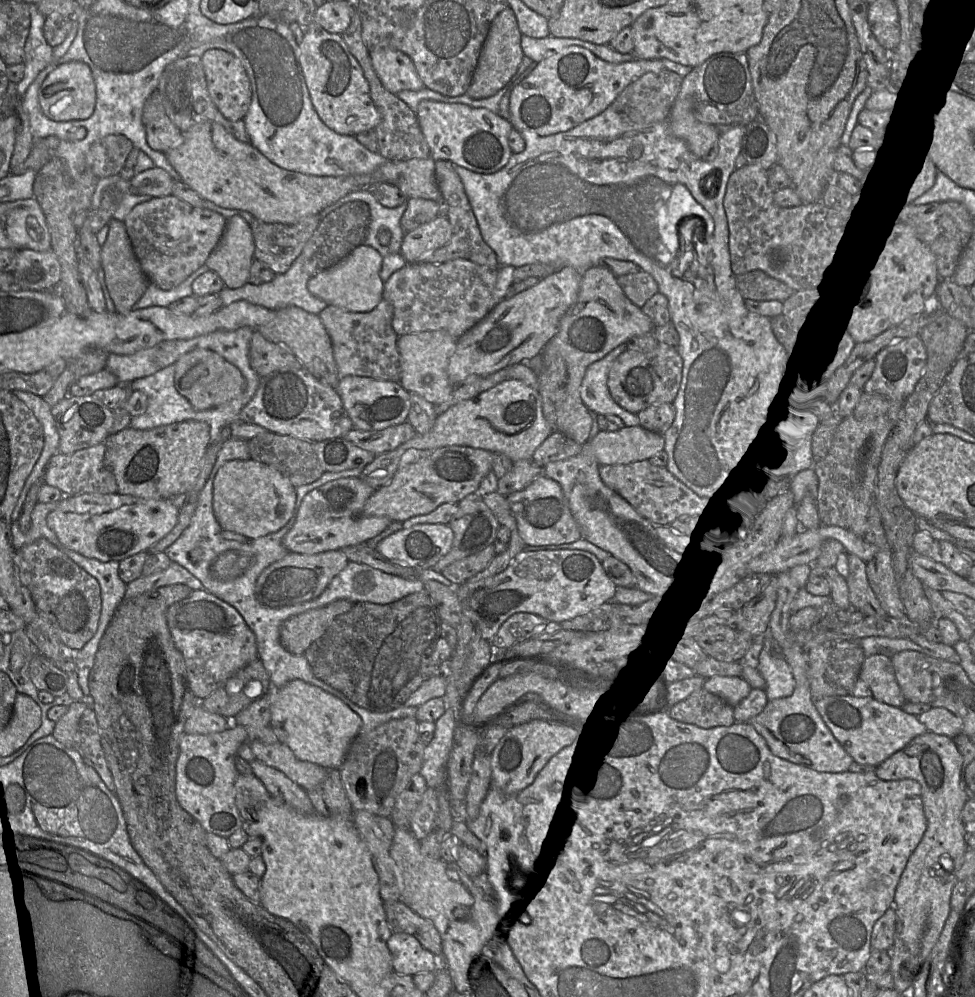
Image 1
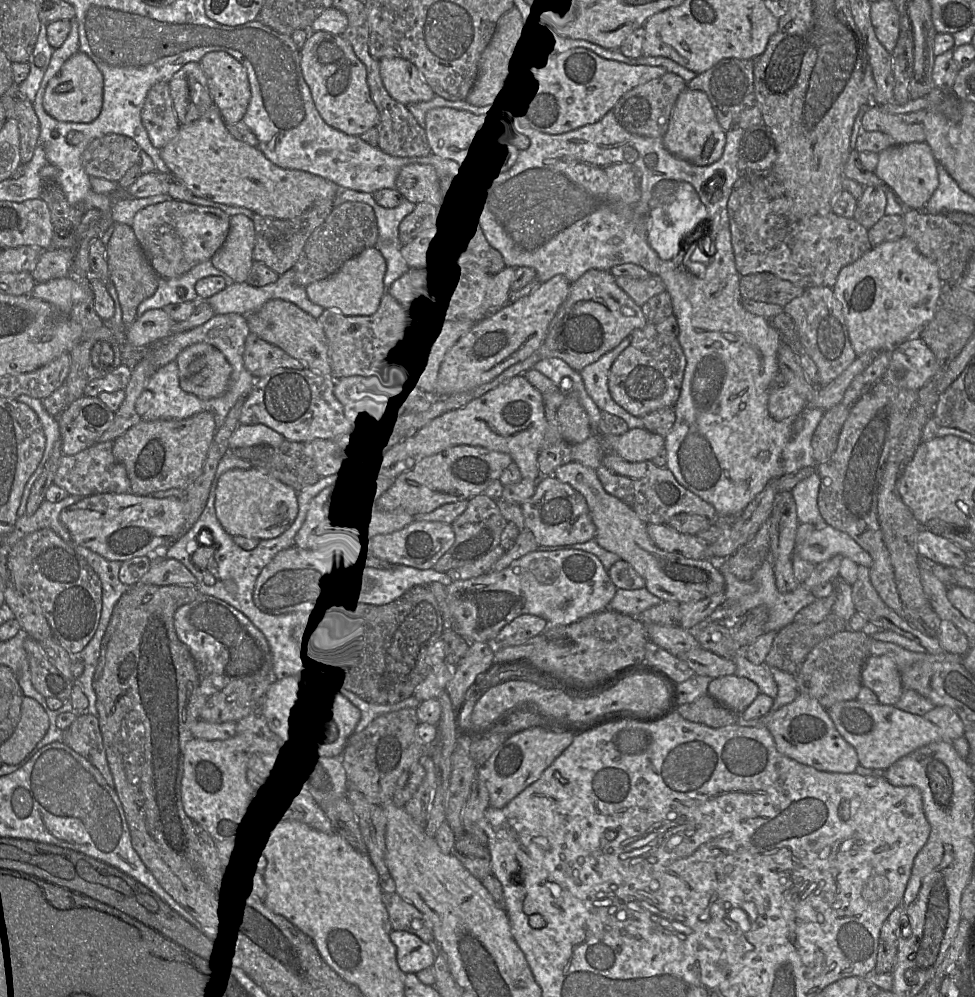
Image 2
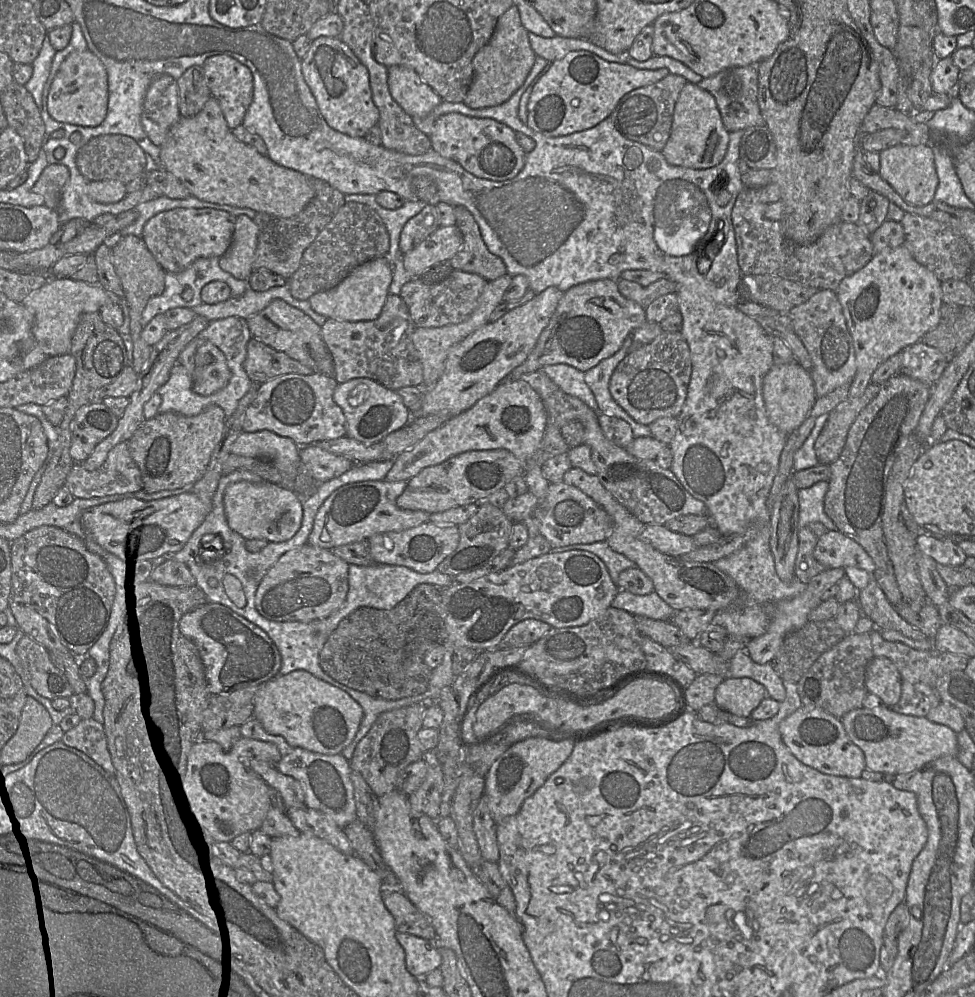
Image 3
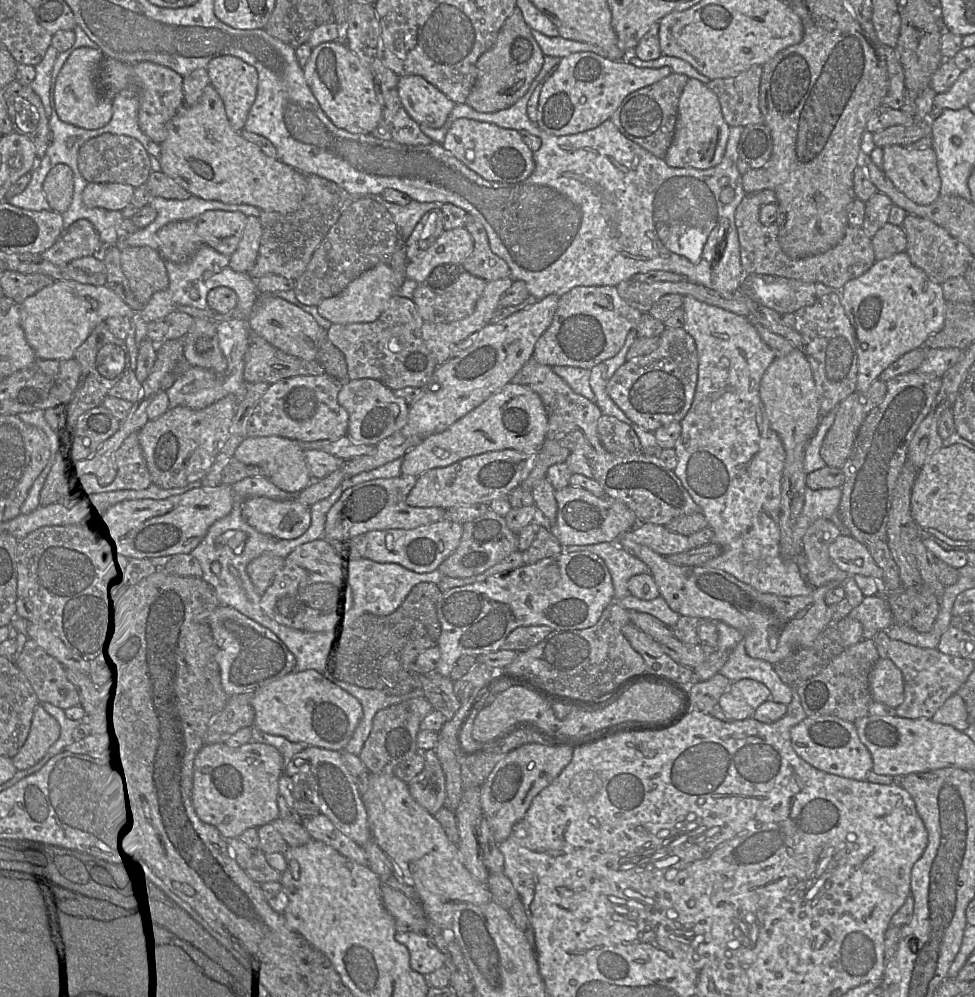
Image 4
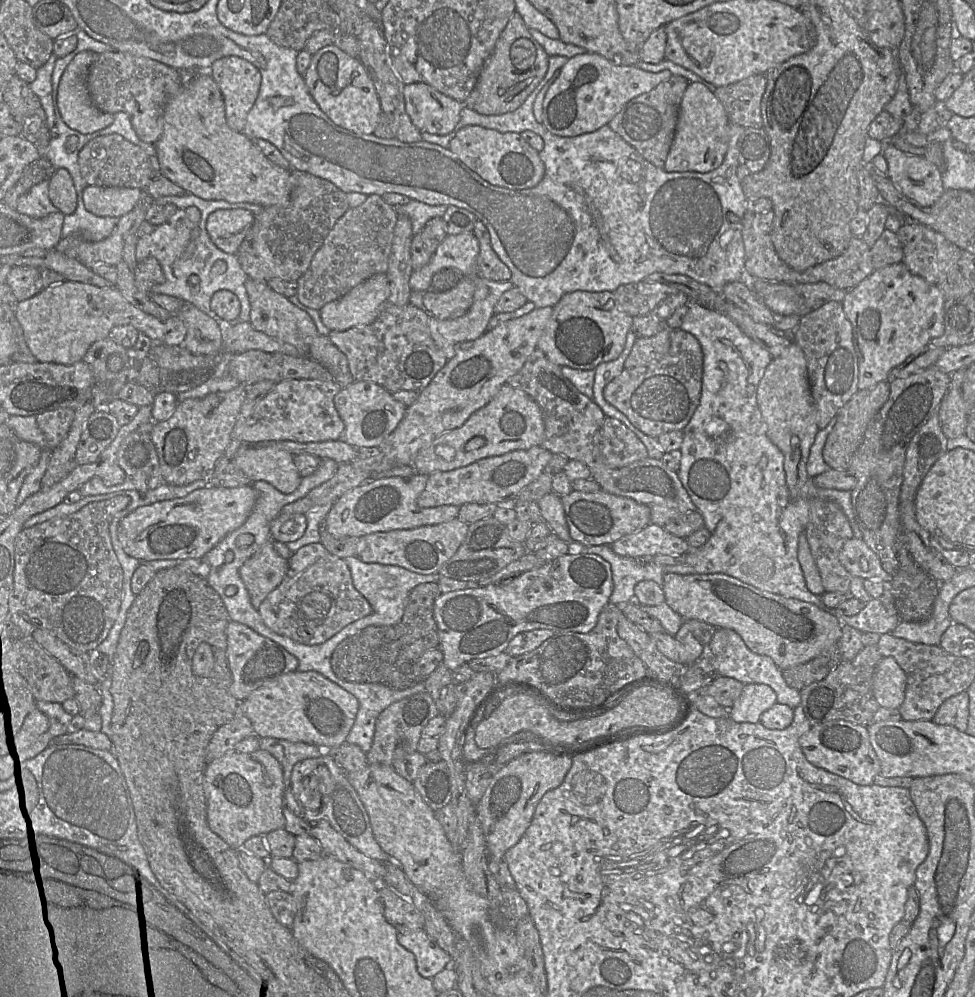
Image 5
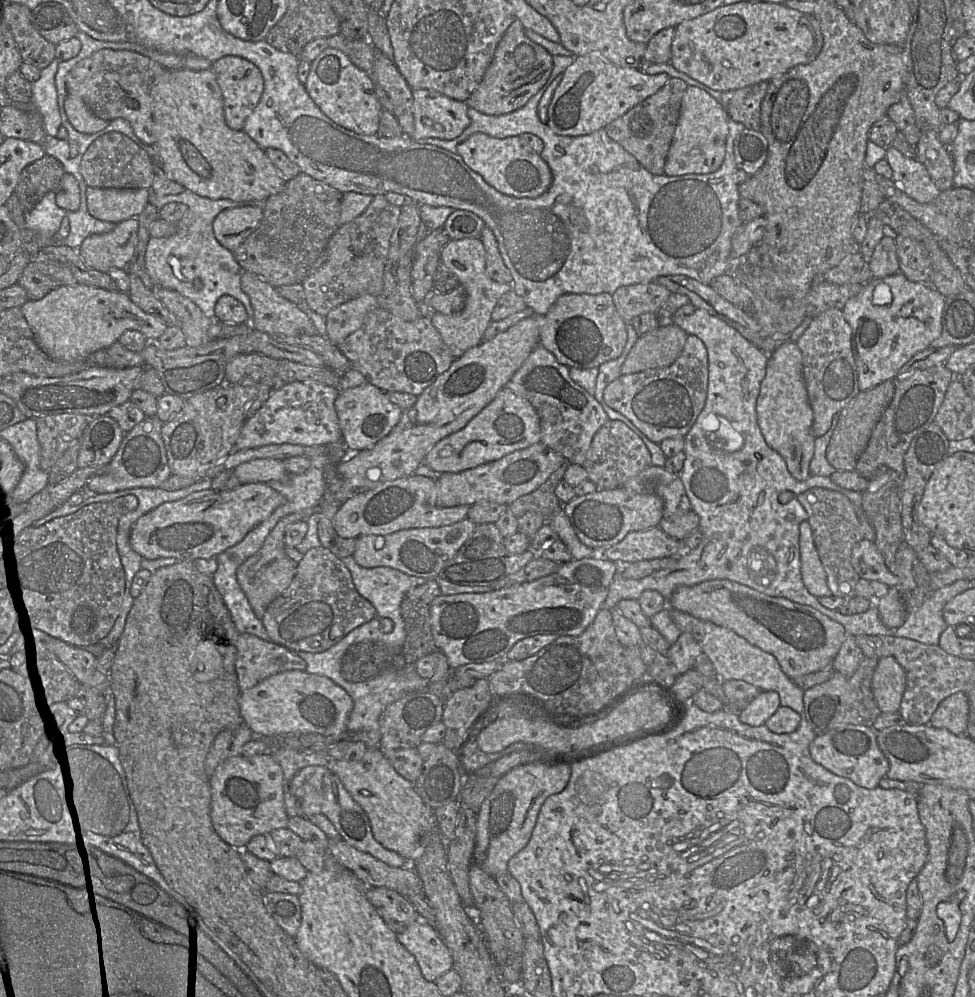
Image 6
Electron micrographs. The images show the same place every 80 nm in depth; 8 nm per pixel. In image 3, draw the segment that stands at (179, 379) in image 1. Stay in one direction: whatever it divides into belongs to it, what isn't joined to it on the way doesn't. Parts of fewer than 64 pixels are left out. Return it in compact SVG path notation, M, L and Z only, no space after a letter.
M206 338L192 339L181 351L178 363L188 370L193 391L203 396L221 390L231 378L225 355Z

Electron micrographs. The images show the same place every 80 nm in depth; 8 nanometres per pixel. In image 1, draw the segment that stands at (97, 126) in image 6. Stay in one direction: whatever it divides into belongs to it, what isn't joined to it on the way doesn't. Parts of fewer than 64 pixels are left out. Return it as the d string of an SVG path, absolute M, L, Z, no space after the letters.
M81 61L61 63L45 78L38 90L42 112L53 121L88 119L95 110L96 86L89 65Z

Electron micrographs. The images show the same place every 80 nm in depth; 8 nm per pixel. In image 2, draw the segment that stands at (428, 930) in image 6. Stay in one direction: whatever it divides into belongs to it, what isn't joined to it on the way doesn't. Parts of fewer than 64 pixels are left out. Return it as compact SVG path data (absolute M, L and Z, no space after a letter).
M393 929L390 938L397 947L397 962L403 972L417 973L433 967L437 957L435 946L424 942L418 935L404 930Z

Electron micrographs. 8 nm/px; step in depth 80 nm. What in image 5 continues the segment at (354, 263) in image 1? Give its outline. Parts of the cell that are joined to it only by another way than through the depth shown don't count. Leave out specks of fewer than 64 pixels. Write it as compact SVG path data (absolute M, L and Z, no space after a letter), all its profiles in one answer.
M386 273L375 274L343 297L325 304L319 314L330 331L345 331L375 321L390 294Z

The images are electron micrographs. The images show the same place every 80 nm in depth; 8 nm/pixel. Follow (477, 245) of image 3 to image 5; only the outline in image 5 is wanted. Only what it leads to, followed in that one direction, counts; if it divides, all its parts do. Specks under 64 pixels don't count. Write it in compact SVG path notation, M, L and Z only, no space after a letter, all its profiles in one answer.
M479 219L475 223L473 234L479 242L479 254L475 264L476 274L488 280L510 281L511 271L493 250L489 231Z

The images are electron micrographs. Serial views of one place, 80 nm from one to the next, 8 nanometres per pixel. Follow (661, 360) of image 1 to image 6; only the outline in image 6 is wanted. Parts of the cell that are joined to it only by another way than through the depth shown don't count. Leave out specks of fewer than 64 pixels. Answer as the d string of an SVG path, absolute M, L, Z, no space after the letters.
M688 335L678 358L669 366L621 375L604 390L605 403L629 419L648 439L659 443L672 437L685 437L701 412L707 395L708 353L704 343L695 335Z

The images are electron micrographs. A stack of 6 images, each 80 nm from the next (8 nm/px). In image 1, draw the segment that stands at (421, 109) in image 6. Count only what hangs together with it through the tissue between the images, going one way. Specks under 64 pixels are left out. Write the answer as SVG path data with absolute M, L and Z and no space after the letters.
M381 47L372 48L369 56L378 78L389 92L397 94L403 90L418 91L425 87L412 60L405 53Z

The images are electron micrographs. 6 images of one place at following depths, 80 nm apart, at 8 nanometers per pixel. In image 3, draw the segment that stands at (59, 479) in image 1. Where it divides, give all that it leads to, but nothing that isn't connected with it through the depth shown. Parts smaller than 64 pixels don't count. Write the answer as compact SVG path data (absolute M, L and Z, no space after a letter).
M124 441L113 447L101 468L93 471L85 469L80 463L74 463L67 475L64 487L75 498L103 497L116 494L137 493L144 489L140 470L133 460L128 442Z

